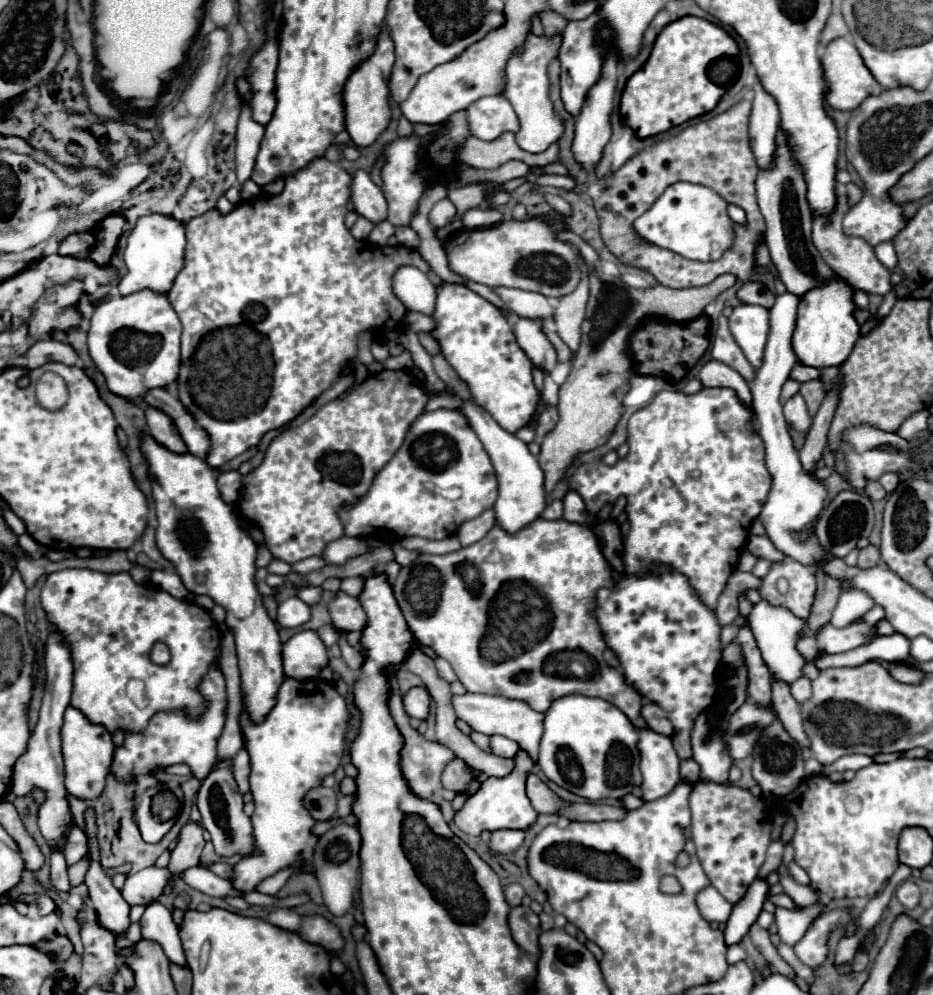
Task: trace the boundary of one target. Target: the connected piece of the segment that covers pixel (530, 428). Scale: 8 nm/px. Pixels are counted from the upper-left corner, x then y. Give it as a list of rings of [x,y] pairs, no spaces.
[[[532,421],[532,423],[528,423],[526,427],[522,427],[522,429],[516,433],[516,437],[522,439],[524,443],[530,443],[530,441],[536,439],[536,427],[538,427],[538,421]]]

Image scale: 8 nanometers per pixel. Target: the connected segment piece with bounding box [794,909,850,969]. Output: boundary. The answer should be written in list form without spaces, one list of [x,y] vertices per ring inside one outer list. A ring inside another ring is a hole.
[[[836,909],[826,915],[820,915],[810,925],[806,935],[794,945],[794,951],[800,957],[800,961],[812,969],[818,967],[826,959],[826,953],[828,953],[828,949],[826,949],[828,933],[830,933],[830,929],[834,929],[840,923],[850,923],[850,915],[844,909]]]

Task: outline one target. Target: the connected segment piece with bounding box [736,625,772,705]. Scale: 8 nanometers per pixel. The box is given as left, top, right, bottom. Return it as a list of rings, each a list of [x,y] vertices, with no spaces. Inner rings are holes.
[[[748,625],[738,627],[736,639],[740,641],[740,645],[744,645],[744,657],[748,657],[748,699],[760,705],[768,705],[770,693],[772,693],[772,681],[760,657],[760,651],[756,647],[750,627]]]

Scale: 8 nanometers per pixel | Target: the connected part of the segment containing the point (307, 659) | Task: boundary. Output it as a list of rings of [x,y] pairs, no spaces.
[[[300,631],[292,635],[282,647],[284,673],[298,681],[316,677],[324,665],[328,665],[326,647],[316,631]]]

